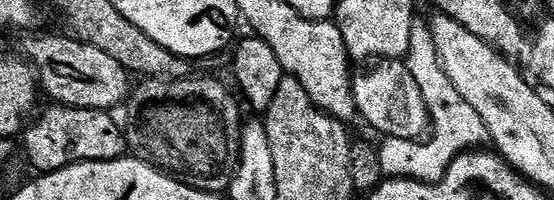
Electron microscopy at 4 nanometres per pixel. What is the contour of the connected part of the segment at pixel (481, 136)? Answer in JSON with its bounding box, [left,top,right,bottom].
[379,17,488,183]

